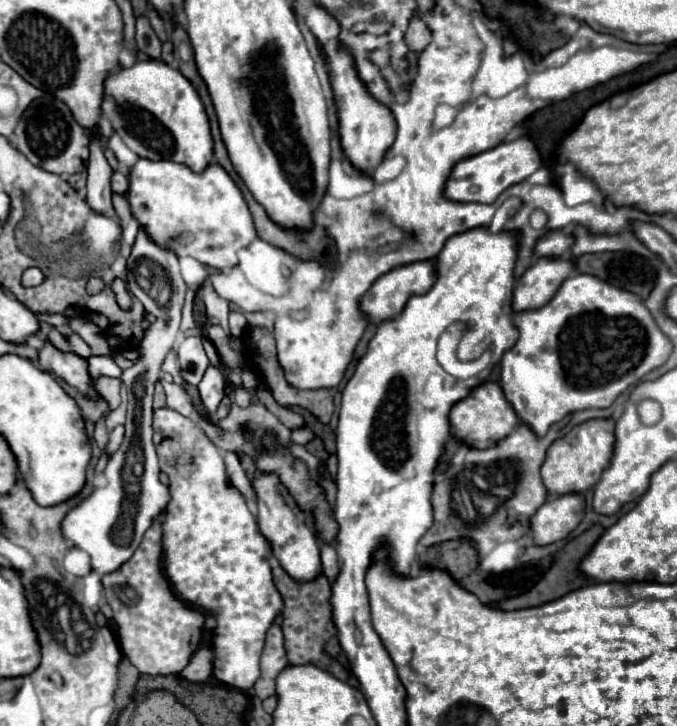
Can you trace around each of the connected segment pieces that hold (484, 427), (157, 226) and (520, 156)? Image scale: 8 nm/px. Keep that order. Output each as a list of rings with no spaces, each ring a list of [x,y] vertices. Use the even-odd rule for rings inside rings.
[[[484,382],[484,384],[476,386],[466,398],[462,398],[458,404],[454,404],[454,408],[450,412],[450,424],[454,428],[454,434],[472,448],[494,446],[498,440],[506,438],[512,432],[516,422],[518,422],[518,416],[516,416],[514,408],[510,408],[510,402],[504,398],[504,392],[502,392],[500,384],[496,384],[496,382]]]
[[[140,158],[130,174],[130,188],[128,188],[128,200],[134,218],[138,224],[150,234],[150,238],[176,252],[176,256],[192,256],[202,264],[208,264],[216,270],[230,270],[238,264],[238,250],[246,248],[250,242],[258,238],[254,220],[250,216],[250,210],[246,206],[246,200],[238,188],[238,184],[228,176],[228,172],[218,166],[210,164],[204,172],[196,174],[184,164],[176,164],[170,160],[144,160]]]
[[[518,138],[518,140],[502,142],[492,150],[486,150],[482,154],[476,154],[472,158],[458,162],[446,182],[444,196],[454,202],[492,204],[508,186],[526,180],[540,166],[542,166],[542,158],[532,138]]]

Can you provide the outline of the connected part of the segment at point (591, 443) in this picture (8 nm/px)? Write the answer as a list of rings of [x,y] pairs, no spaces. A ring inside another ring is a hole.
[[[592,418],[574,426],[564,438],[552,442],[542,466],[542,480],[550,494],[586,492],[602,476],[602,468],[610,464],[610,452],[614,452],[614,420]]]

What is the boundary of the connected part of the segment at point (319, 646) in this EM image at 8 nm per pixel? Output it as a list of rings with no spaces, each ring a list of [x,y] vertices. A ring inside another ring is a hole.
[[[276,566],[272,568],[274,576],[274,586],[278,588],[282,600],[284,600],[284,622],[282,622],[282,632],[284,632],[284,648],[290,664],[316,664],[328,672],[332,672],[340,680],[348,680],[348,670],[338,662],[332,660],[324,652],[324,644],[336,636],[336,628],[332,622],[332,612],[330,612],[330,584],[324,574],[320,574],[312,582],[296,582],[292,580],[284,568]]]

